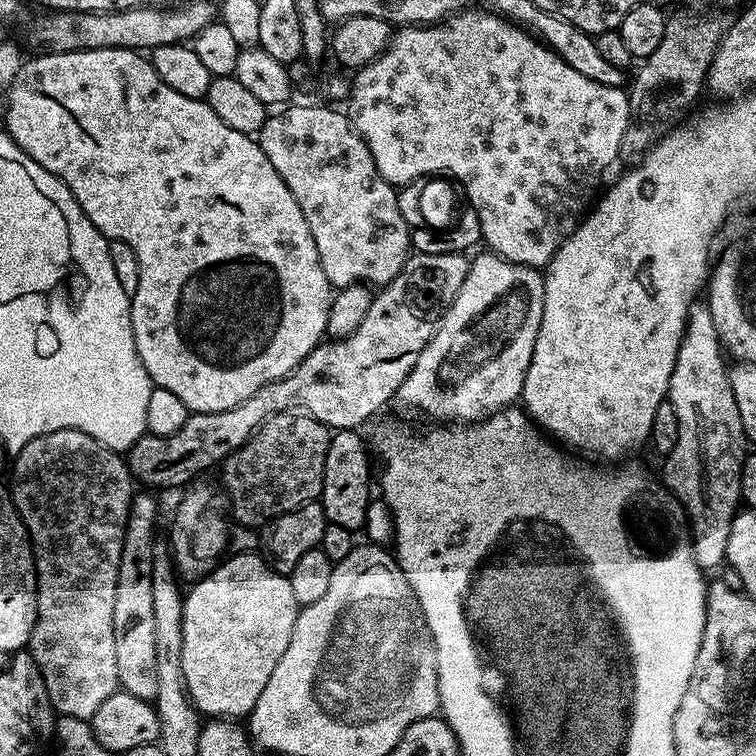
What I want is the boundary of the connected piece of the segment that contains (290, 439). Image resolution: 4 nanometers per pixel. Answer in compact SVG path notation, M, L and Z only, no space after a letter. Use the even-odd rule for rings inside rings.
M279 414L265 421L241 448L229 453L222 461L224 488L232 499L231 519L236 519L240 526L264 526L303 504L319 501L329 439L330 429L326 425L303 414Z

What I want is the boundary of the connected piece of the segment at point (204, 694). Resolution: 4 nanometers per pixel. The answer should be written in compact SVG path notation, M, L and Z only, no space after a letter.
M237 551L230 556L217 563L208 575L195 581L189 587L192 589L187 589L182 610L184 689L201 717L219 718L224 722L239 721L239 716L240 719L247 717L258 702L266 682L270 682L270 674L274 674L274 666L278 666L278 658L282 658L286 646L290 646L294 622L301 610L294 598L294 590L290 590L287 575L274 571L263 555L255 551Z

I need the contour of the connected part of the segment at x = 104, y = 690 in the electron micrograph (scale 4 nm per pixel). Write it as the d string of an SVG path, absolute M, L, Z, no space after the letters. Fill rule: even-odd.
M58 430L26 442L26 446L15 453L16 469L12 472L10 495L28 531L32 542L32 554L36 558L36 625L32 631L30 654L36 659L38 670L46 682L46 690L52 699L52 707L60 716L73 716L79 720L91 721L92 715L118 690L118 668L114 666L114 590L118 582L118 566L122 558L124 531L128 521L128 507L132 505L134 479L128 469L125 457L118 452L102 448L100 443L78 430Z

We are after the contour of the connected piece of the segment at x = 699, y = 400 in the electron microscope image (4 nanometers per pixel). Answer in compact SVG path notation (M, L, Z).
M693 303L688 309L688 325L680 340L666 397L677 424L676 445L664 464L664 472L668 475L667 487L684 499L692 515L692 528L696 531L694 559L704 570L725 563L730 522L742 500L740 466L746 455L746 441L742 418L738 418L738 402L734 402L734 392L730 390L729 365L724 360L726 353L707 303Z

